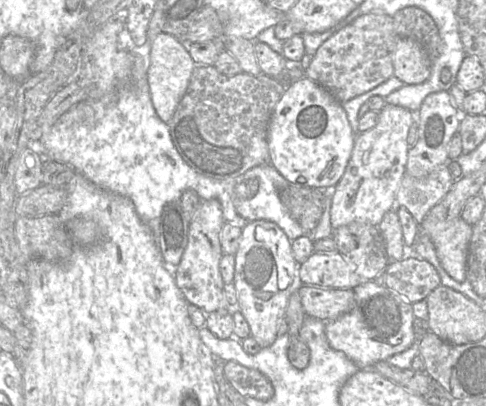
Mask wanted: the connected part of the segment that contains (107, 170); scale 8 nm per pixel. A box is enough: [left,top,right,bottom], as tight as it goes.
[34,55,334,241]

